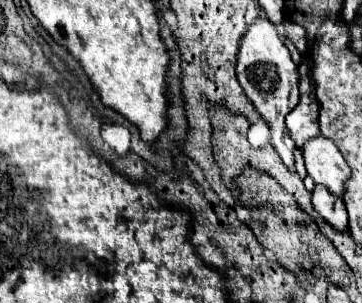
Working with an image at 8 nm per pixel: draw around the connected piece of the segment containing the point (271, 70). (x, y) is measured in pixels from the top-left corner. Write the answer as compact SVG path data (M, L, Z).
M257 19L245 33L239 53L237 53L237 79L247 95L247 99L255 105L257 113L271 125L271 143L279 153L283 165L295 173L295 143L291 141L285 117L287 113L299 103L299 89L297 89L297 67L283 45L283 39L279 37L275 25L267 19Z

